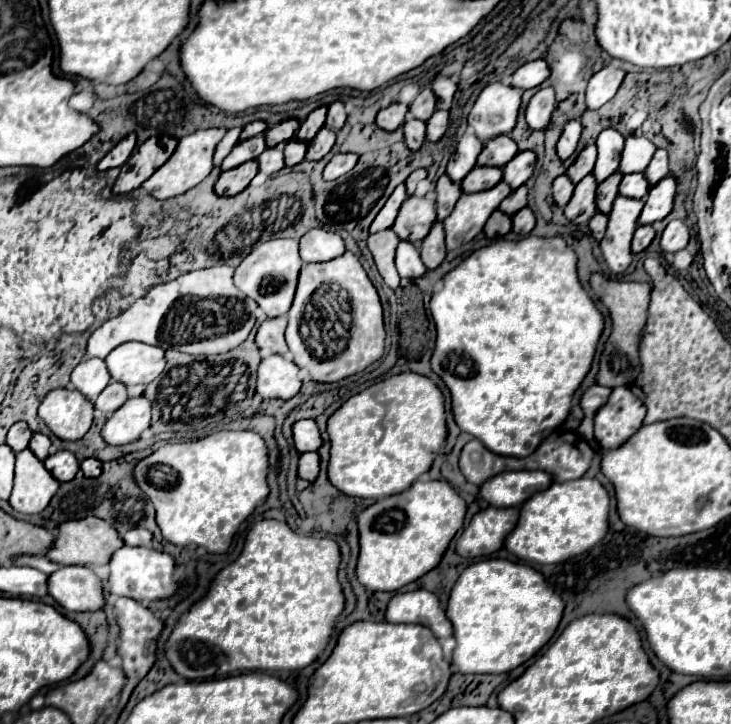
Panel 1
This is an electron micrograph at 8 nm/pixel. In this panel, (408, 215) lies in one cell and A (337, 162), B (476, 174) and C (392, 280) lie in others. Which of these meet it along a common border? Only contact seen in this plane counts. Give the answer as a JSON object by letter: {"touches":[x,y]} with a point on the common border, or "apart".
{"A":"apart","B":"apart","C":{"touches":[395,233]}}

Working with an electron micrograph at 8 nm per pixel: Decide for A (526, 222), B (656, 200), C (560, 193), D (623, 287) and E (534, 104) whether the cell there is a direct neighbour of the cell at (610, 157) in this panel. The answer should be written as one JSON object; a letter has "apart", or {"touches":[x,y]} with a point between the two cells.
{"A":"apart","B":"apart","C":"apart","D":"apart","E":"apart"}

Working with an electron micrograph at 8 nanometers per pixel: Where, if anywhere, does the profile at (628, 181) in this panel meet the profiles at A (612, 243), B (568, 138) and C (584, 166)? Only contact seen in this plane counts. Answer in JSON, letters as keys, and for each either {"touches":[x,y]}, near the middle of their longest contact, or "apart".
{"A":{"touches":[630,197]},"B":"apart","C":"apart"}

